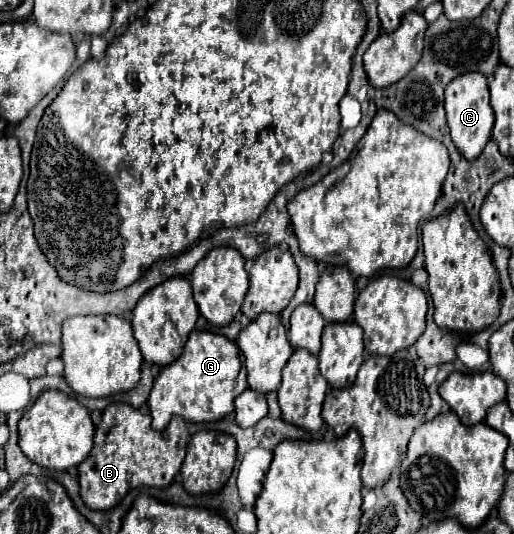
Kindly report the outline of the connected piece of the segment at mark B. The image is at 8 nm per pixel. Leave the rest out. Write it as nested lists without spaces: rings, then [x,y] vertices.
[[[115,403],[109,405],[103,411],[101,423],[95,431],[95,447],[91,451],[91,455],[79,465],[79,487],[81,487],[81,499],[83,503],[93,509],[93,511],[109,511],[111,507],[115,507],[131,489],[137,487],[167,487],[171,485],[171,481],[175,479],[175,475],[179,473],[181,461],[185,457],[185,447],[189,443],[189,433],[187,433],[187,425],[181,417],[173,417],[171,423],[165,427],[165,431],[157,433],[151,429],[151,417],[149,413],[141,413],[139,409],[125,405],[125,403]]]

